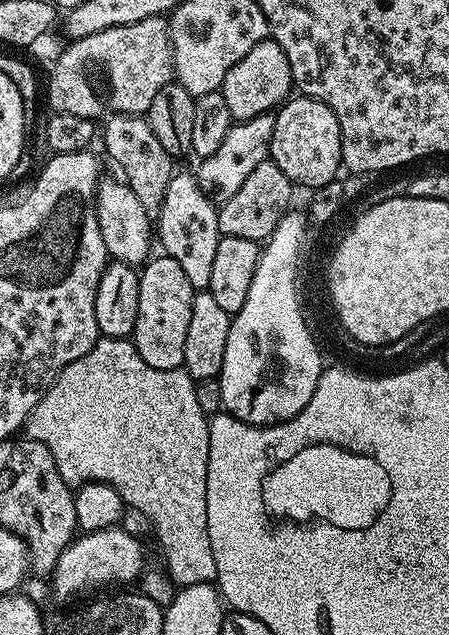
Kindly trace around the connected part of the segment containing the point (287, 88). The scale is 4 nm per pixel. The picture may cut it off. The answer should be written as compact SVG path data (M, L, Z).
M270 38L257 42L257 46L253 46L245 58L241 58L241 62L224 71L221 91L229 105L232 121L257 118L257 114L266 112L274 113L293 92L291 63L285 50L281 50L281 46L277 46L277 42Z

